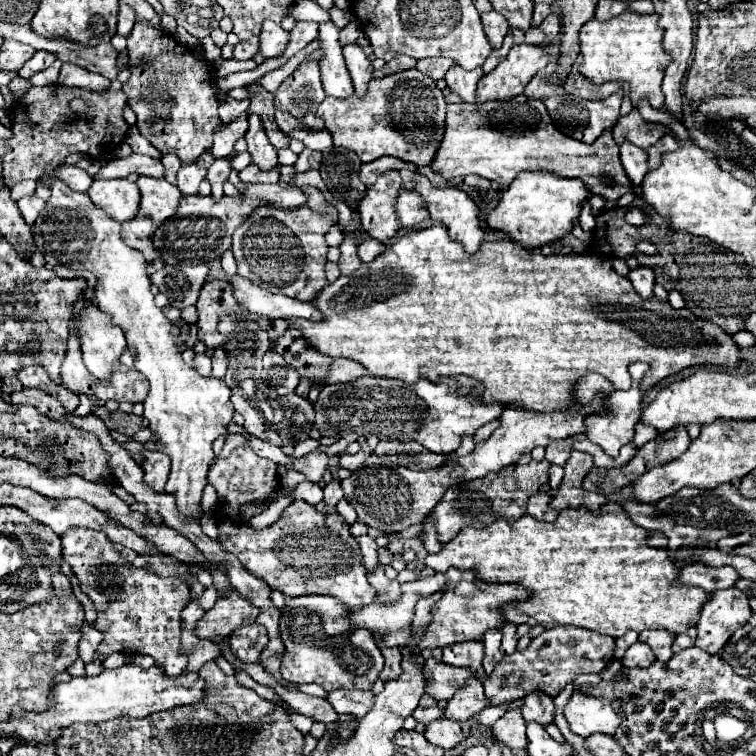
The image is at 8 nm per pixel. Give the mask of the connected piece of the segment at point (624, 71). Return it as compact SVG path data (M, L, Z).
M625 11L611 21L591 19L581 27L579 45L583 63L579 71L593 83L601 85L607 81L627 81L631 85L631 101L637 103L645 97L655 109L661 109L665 95L661 91L661 81L665 67L673 61L671 55L663 49L663 29L659 27L659 15L641 15Z

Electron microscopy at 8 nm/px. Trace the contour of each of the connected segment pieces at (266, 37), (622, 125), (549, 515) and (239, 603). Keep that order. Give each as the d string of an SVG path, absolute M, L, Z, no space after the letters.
M265 21L263 23L263 29L261 29L261 55L263 57L279 57L283 53L283 49L287 47L287 41L289 41L289 33L273 23L273 21Z
M633 109L629 115L621 117L619 125L615 125L615 129L613 129L613 137L619 145L623 141L631 141L643 149L649 149L651 145L655 145L665 133L667 133L665 125L645 121L637 109Z
M537 492L527 502L526 514L531 515L539 521L555 521L557 511L549 509L551 497L547 493Z
M233 591L229 593L227 599L217 599L215 607L199 619L195 627L195 635L201 639L219 641L229 637L235 629L253 623L257 615L259 609L251 607L247 599L239 597L239 593Z

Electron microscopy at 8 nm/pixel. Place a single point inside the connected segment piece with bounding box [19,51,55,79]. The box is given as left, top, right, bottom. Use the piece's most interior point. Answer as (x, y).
(41, 60)

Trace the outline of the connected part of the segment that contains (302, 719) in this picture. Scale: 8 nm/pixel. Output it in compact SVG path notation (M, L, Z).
M290 713L290 716L291 716L291 722L299 731L301 731L303 734L306 734L310 731L313 725L312 719L299 713L296 714Z

